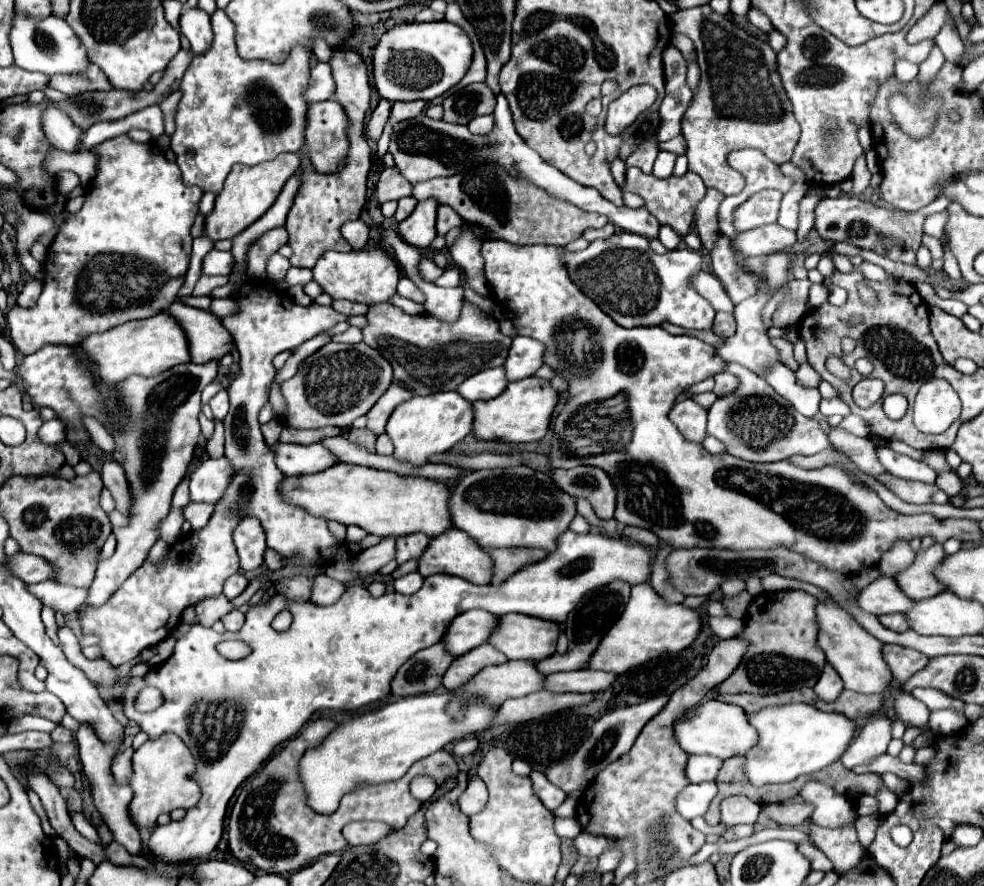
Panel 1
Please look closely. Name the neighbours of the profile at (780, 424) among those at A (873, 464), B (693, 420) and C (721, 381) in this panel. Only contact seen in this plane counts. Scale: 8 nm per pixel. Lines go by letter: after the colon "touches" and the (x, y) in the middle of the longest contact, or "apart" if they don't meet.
A: touches (827, 436)
B: touches (707, 421)
C: touches (735, 384)

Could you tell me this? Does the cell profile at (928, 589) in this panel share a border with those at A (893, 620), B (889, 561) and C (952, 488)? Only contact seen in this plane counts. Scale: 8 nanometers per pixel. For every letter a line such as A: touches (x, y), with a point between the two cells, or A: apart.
A: apart
B: touches (905, 567)
C: apart

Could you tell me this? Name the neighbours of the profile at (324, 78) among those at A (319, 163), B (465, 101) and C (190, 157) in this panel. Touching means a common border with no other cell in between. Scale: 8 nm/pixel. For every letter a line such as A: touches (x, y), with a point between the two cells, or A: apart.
A: touches (320, 101)
B: apart
C: touches (305, 86)

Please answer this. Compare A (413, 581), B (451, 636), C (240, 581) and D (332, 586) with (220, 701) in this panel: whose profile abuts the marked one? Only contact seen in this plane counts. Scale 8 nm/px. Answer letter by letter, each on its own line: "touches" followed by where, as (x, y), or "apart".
A: touches (410, 593)
B: touches (464, 612)
C: apart
D: touches (330, 603)

